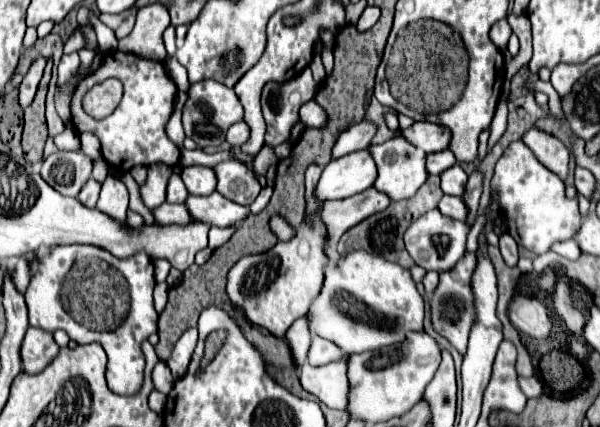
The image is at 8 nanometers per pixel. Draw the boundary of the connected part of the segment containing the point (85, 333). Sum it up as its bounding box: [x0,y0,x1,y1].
[24,246,158,396]

